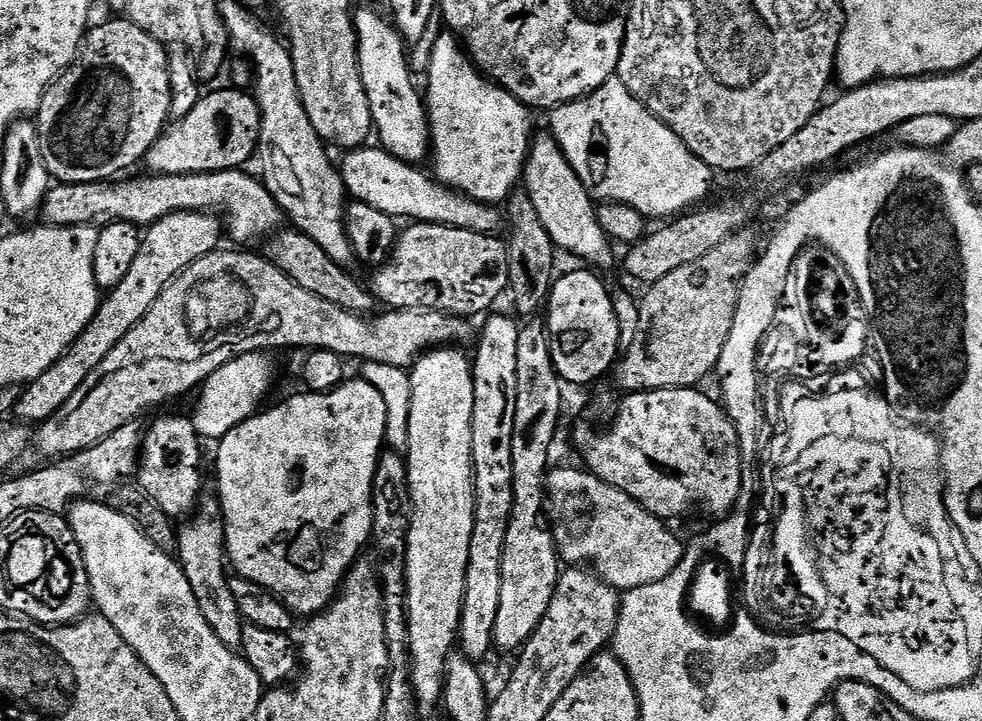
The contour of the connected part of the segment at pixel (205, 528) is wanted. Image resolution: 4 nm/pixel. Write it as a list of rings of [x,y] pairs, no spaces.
[[[203,495],[198,513],[185,524],[188,525],[178,532],[179,566],[186,574],[186,582],[190,582],[190,590],[194,590],[194,598],[198,598],[198,608],[202,610],[206,622],[210,622],[214,634],[218,634],[218,638],[227,648],[239,649],[246,621],[240,615],[238,602],[232,593],[230,568],[226,563],[224,546],[224,517],[220,510],[219,495]]]

